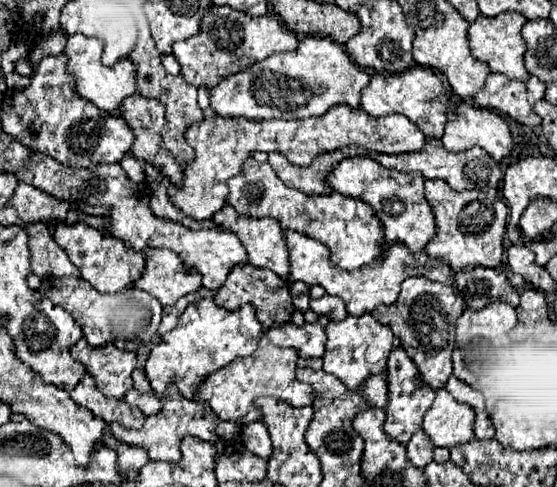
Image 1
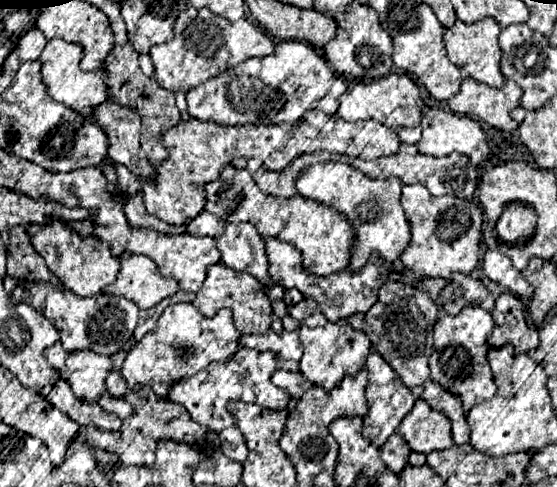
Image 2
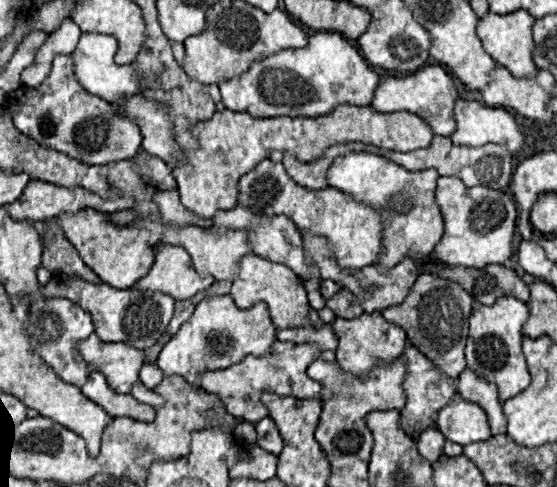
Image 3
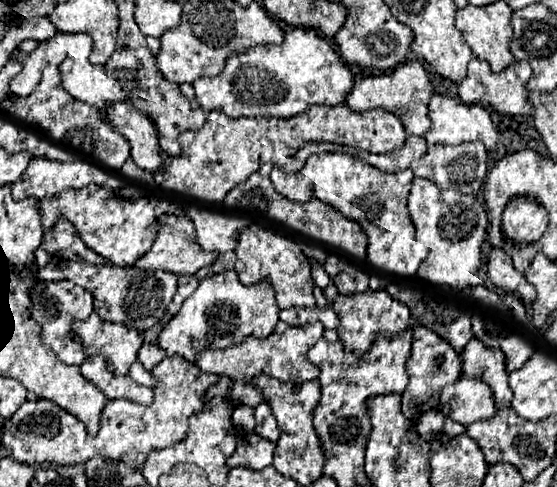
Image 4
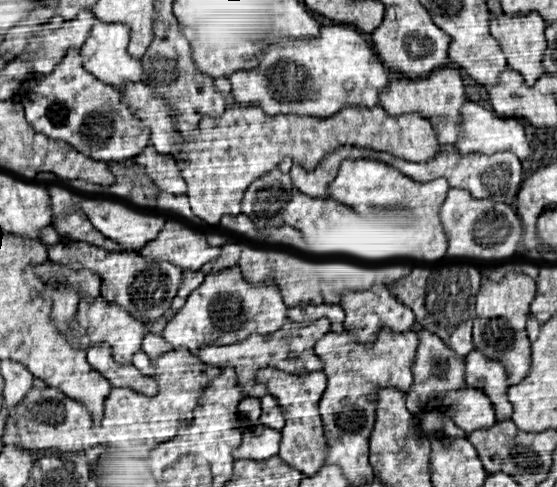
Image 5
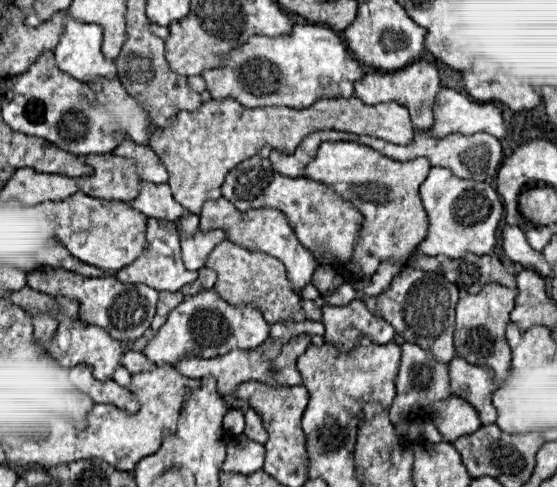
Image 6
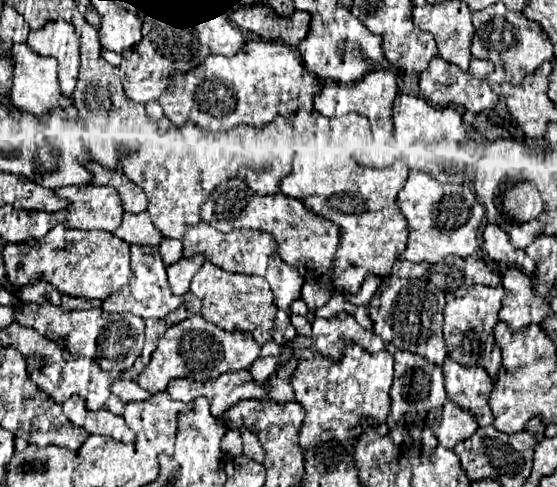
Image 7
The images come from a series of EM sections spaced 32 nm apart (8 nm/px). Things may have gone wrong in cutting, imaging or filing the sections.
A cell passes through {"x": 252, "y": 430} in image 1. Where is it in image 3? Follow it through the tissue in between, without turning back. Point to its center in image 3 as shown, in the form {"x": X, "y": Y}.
{"x": 268, "y": 437}

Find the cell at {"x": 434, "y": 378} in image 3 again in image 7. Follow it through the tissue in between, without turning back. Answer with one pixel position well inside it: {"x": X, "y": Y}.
{"x": 417, "y": 387}

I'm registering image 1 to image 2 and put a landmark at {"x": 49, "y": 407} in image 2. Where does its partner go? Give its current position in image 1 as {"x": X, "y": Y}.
{"x": 73, "y": 404}

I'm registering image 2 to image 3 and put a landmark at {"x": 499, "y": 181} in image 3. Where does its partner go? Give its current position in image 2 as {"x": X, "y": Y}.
{"x": 464, "y": 189}

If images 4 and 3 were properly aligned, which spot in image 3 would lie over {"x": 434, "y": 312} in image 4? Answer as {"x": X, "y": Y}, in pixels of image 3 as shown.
{"x": 429, "y": 340}

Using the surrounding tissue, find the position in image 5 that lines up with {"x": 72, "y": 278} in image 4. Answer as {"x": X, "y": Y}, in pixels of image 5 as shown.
{"x": 81, "y": 259}

